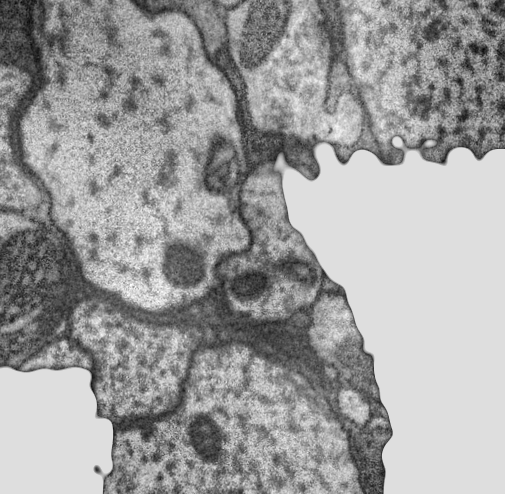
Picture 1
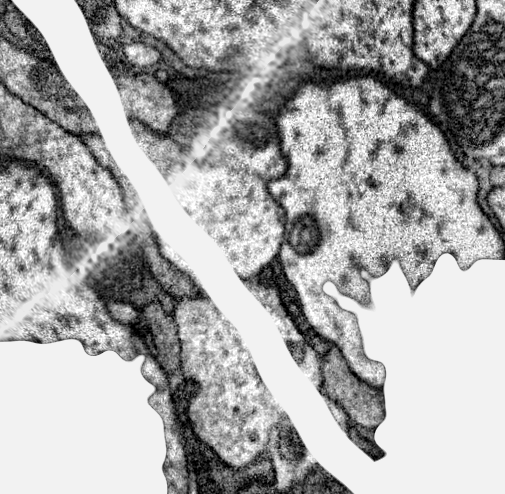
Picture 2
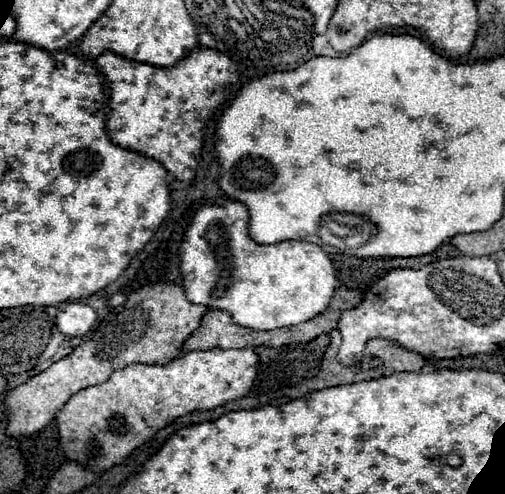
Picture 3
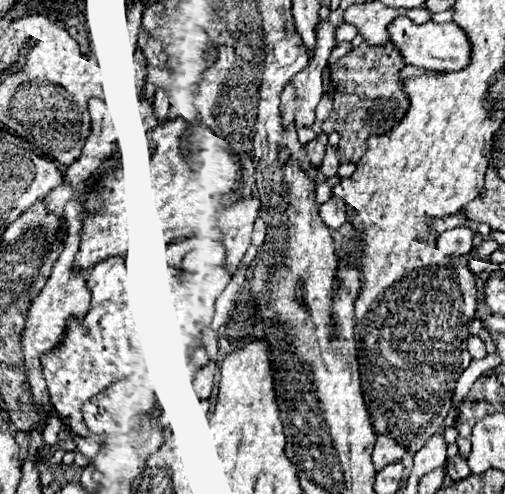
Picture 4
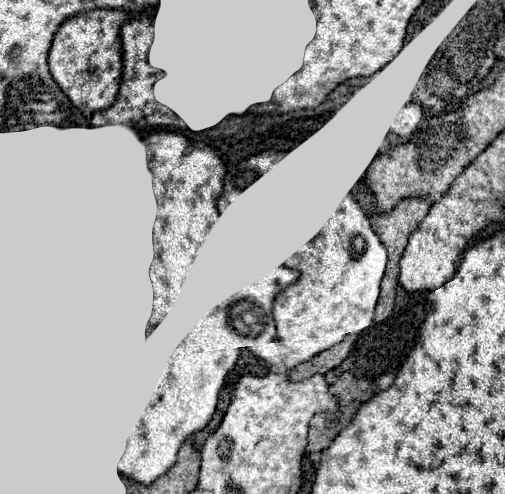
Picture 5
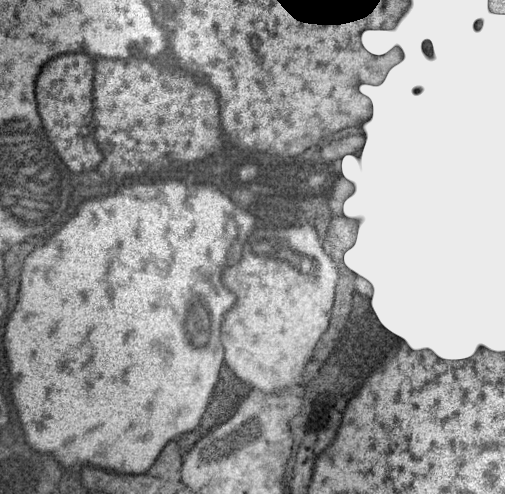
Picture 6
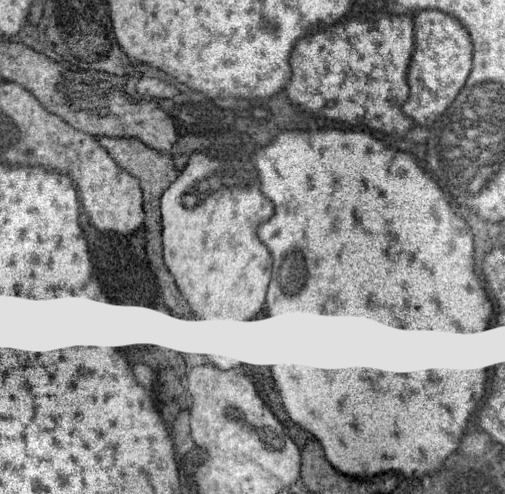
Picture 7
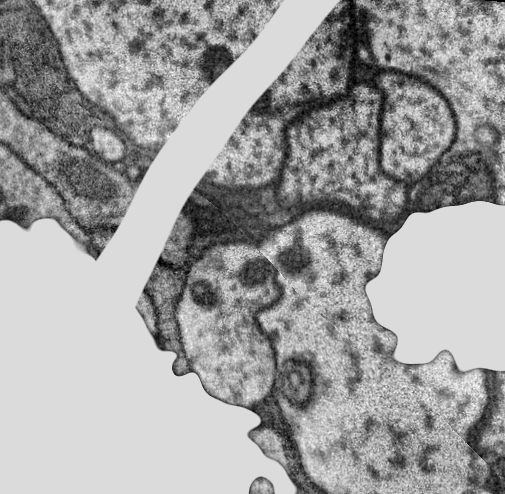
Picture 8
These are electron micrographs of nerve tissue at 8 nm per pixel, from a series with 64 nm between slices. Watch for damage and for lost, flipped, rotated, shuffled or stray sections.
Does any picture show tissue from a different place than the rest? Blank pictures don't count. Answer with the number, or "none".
4

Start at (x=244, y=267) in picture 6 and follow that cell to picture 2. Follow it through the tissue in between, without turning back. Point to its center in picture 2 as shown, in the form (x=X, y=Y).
(x=219, y=176)

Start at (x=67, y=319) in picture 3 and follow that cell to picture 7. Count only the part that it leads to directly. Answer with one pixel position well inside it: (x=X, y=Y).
(x=147, y=87)

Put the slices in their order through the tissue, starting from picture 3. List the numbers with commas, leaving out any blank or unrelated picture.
3, 1, 8, 5, 2, 7, 6

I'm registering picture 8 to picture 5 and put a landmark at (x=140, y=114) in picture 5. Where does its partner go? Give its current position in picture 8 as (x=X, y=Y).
(x=355, y=187)

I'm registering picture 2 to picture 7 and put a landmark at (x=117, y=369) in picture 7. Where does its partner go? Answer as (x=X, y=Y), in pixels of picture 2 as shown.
(x=96, y=311)

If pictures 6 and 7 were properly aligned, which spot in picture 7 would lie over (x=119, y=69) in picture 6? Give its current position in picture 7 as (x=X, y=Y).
(x=391, y=23)

